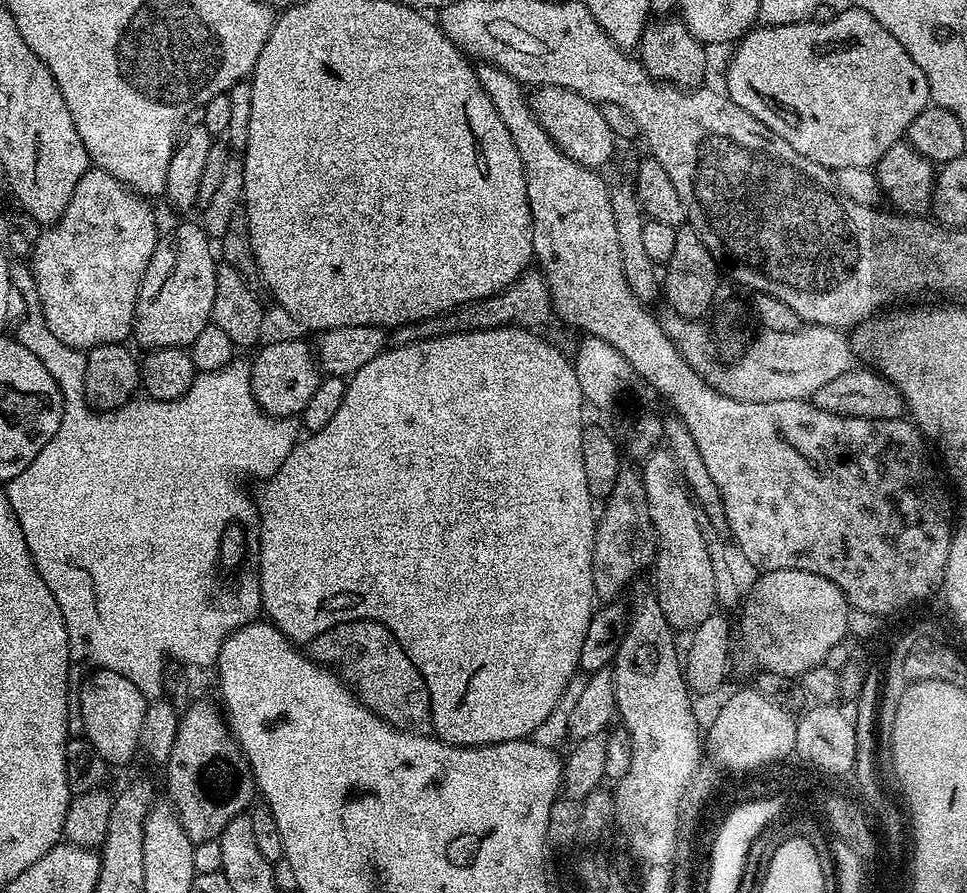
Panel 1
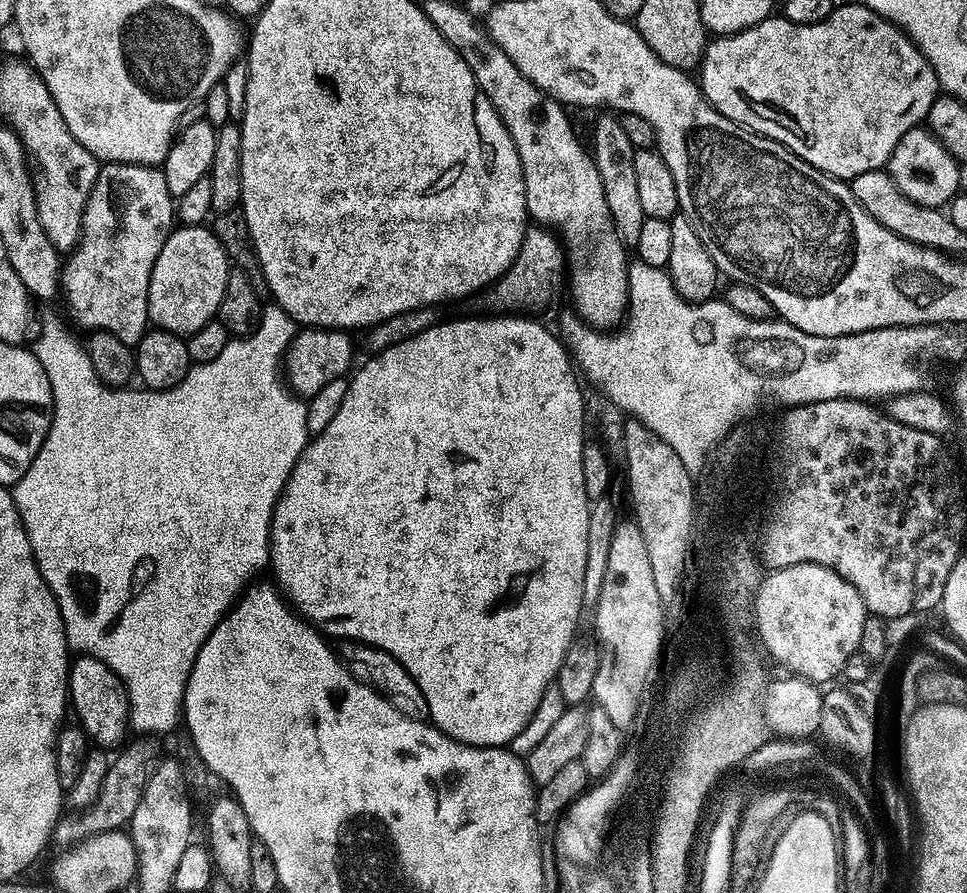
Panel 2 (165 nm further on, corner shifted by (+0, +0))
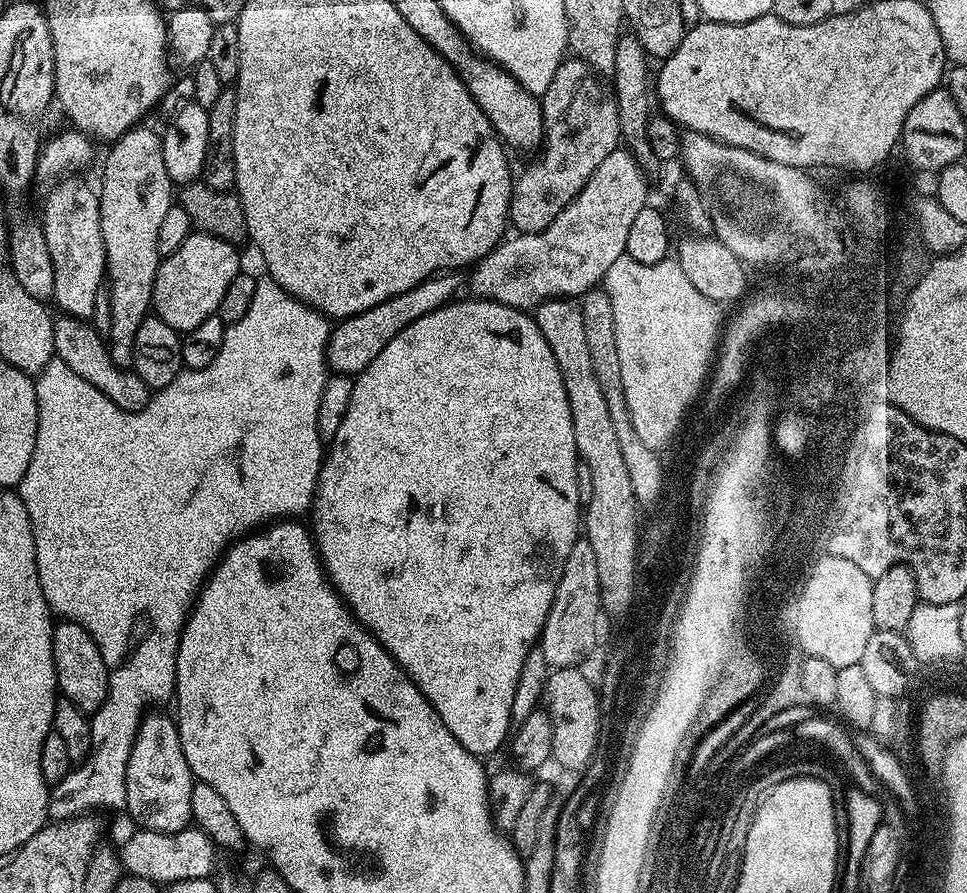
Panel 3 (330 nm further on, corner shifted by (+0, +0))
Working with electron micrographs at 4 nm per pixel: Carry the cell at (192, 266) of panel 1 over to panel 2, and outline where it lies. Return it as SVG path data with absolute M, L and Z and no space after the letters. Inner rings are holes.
M176 226L166 238L150 274L148 318L155 327L175 336L193 336L217 319L226 290L230 261L222 242L208 226Z

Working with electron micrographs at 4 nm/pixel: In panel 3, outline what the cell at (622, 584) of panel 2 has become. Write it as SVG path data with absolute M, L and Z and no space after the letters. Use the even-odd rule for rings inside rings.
M572 298L546 300L536 305L534 319L538 330L542 330L542 338L546 338L546 346L550 346L550 351L554 353L558 370L562 370L562 382L566 386L566 398L570 402L574 422L576 450L582 463L590 466L594 490L591 491L591 501L582 520L586 538L592 544L600 564L604 596L612 608L620 608L620 605L628 604L630 578L634 574L634 486L630 484L630 473L626 470L626 461L618 446L614 418L610 418L610 409L606 406L606 394L602 394L602 386L598 386L598 377L594 375L594 365L590 363L582 310Z

